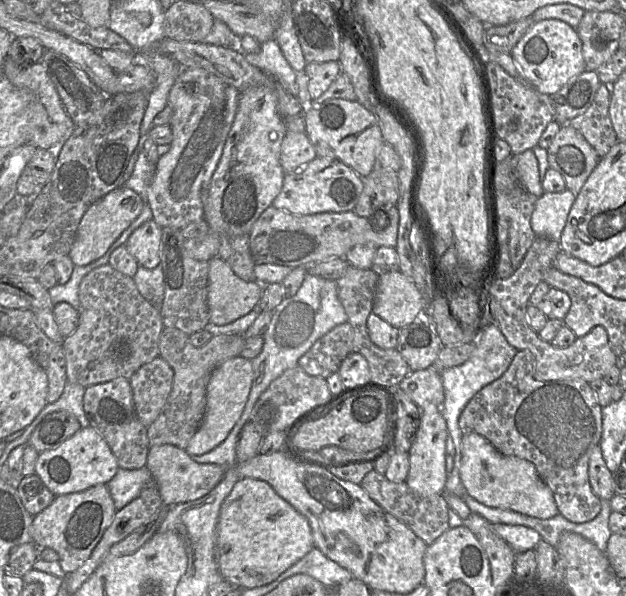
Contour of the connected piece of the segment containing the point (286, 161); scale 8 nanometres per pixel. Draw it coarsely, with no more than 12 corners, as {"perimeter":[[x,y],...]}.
{"perimeter":[[287,132],[280,150],[285,171],[317,157],[306,132]]}

